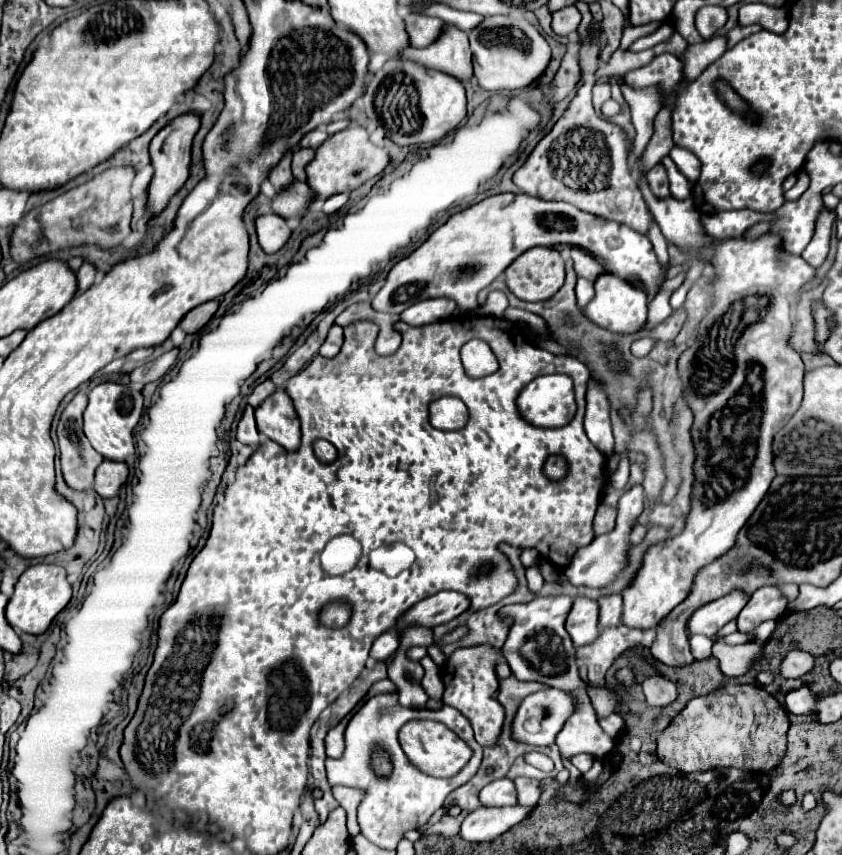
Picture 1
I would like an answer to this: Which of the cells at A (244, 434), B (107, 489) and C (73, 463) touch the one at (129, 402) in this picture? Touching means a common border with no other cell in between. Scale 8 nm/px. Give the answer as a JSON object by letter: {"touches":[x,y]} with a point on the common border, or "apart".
{"A":"apart","B":{"touches":[116,460]},"C":{"touches":[83,429]}}

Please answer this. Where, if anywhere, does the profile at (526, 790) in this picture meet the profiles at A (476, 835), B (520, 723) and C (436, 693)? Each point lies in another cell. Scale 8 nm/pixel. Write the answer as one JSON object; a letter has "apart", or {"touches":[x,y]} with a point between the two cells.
{"A":{"touches":[523,806]},"B":"apart","C":"apart"}

